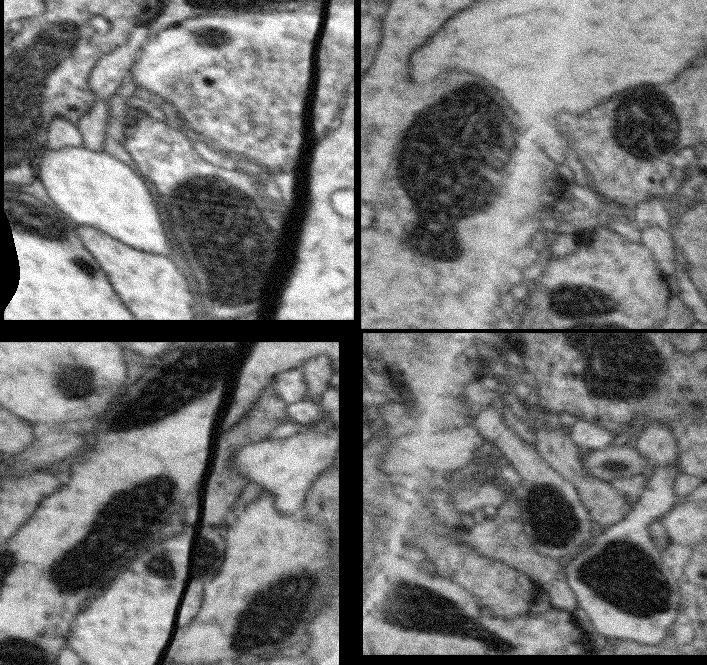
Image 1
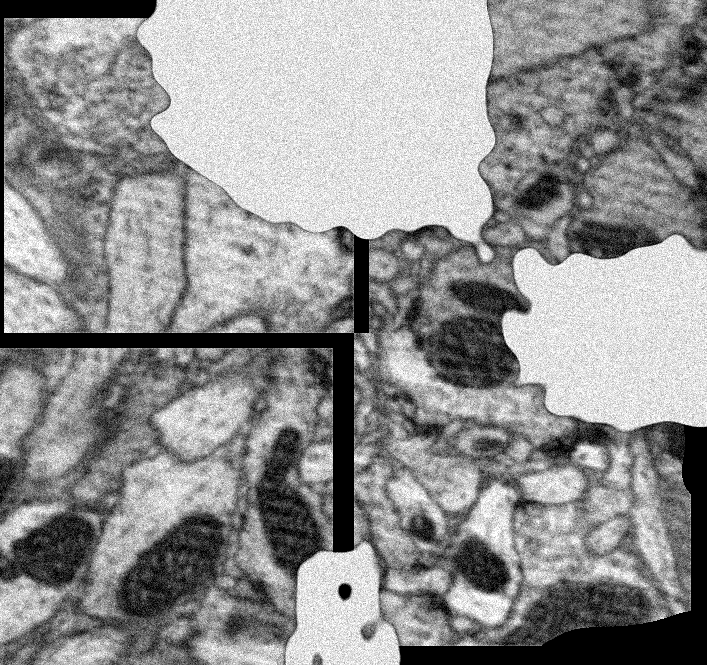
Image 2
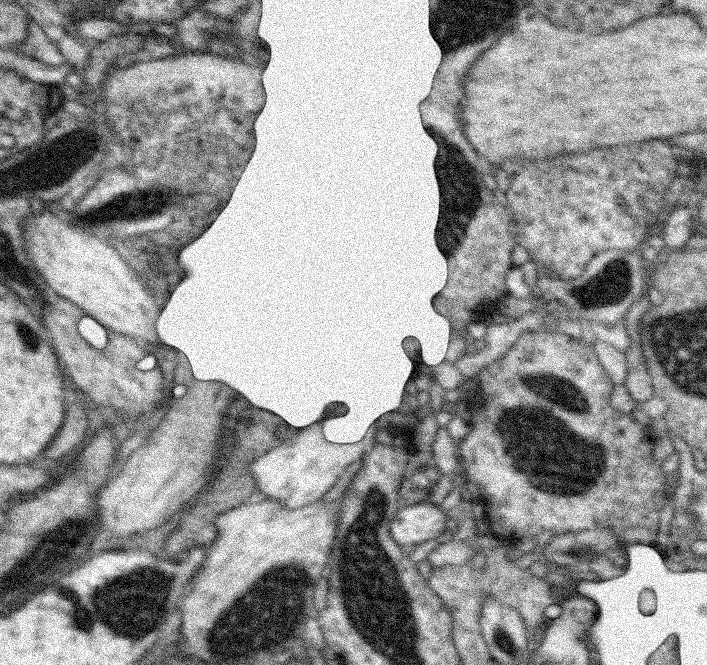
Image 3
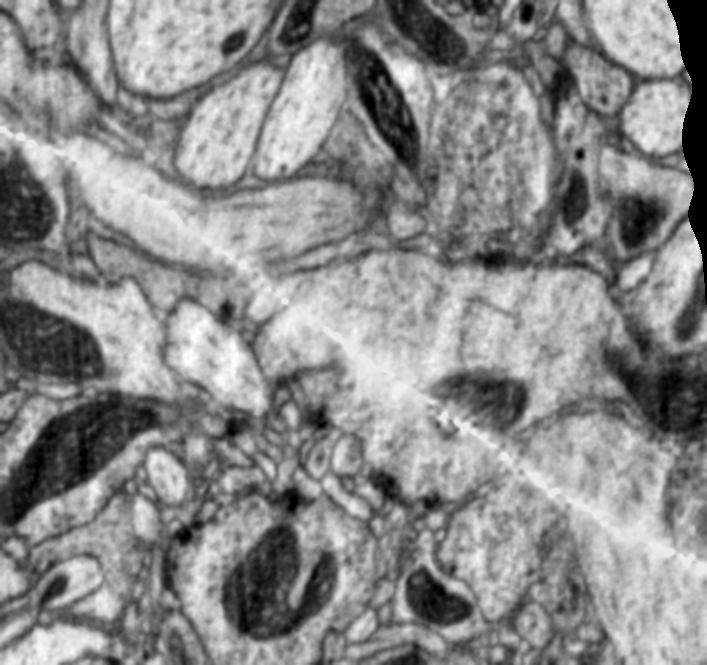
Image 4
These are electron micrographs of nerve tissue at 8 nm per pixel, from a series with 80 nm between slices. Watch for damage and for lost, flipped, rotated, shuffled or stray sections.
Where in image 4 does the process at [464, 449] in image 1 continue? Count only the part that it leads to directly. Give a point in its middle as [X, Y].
[168, 476]

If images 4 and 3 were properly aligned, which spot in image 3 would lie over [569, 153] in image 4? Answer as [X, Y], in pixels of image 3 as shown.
[216, 43]

